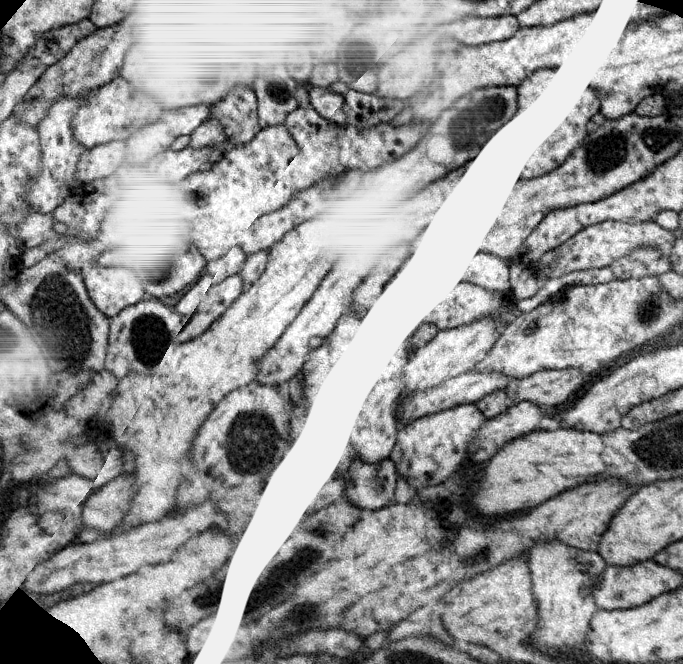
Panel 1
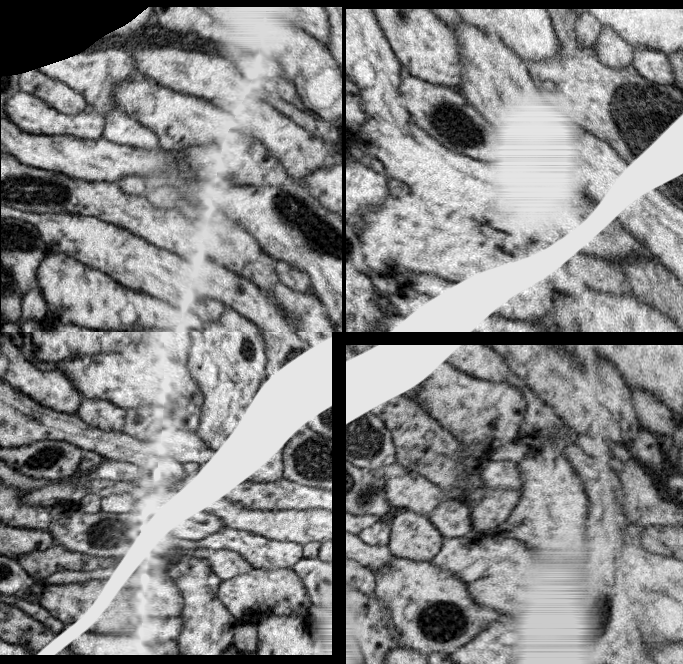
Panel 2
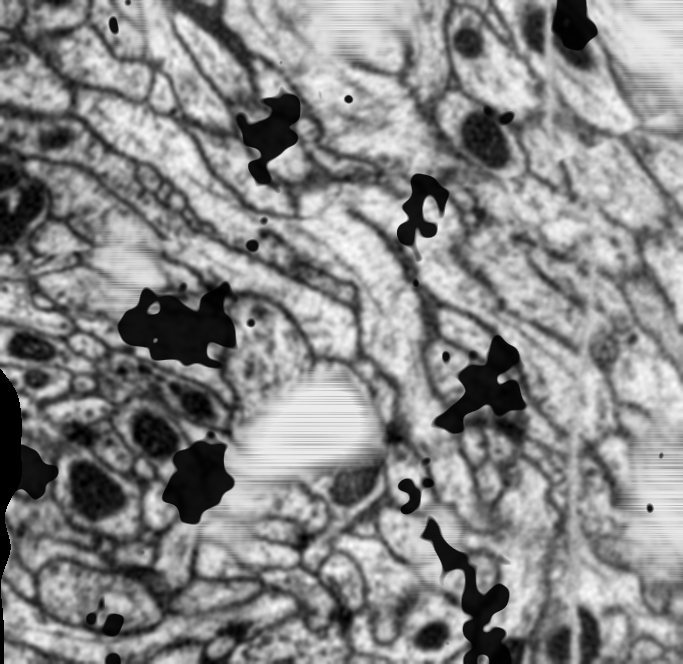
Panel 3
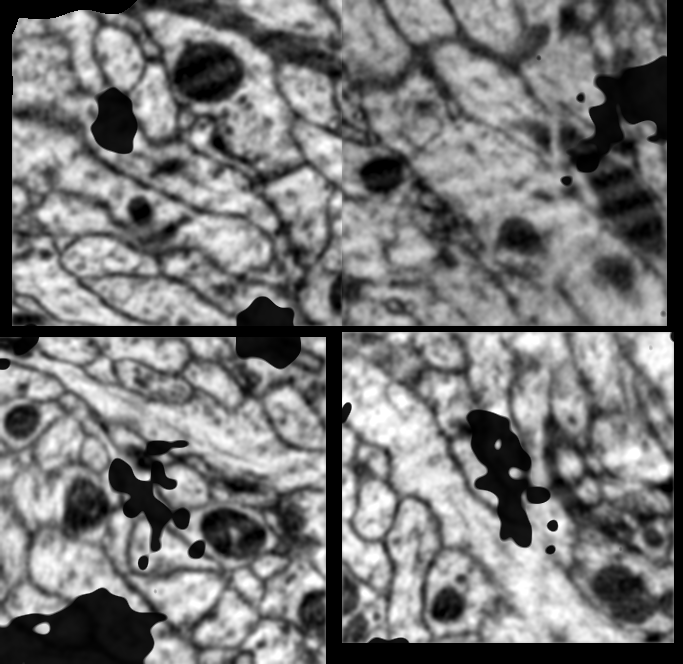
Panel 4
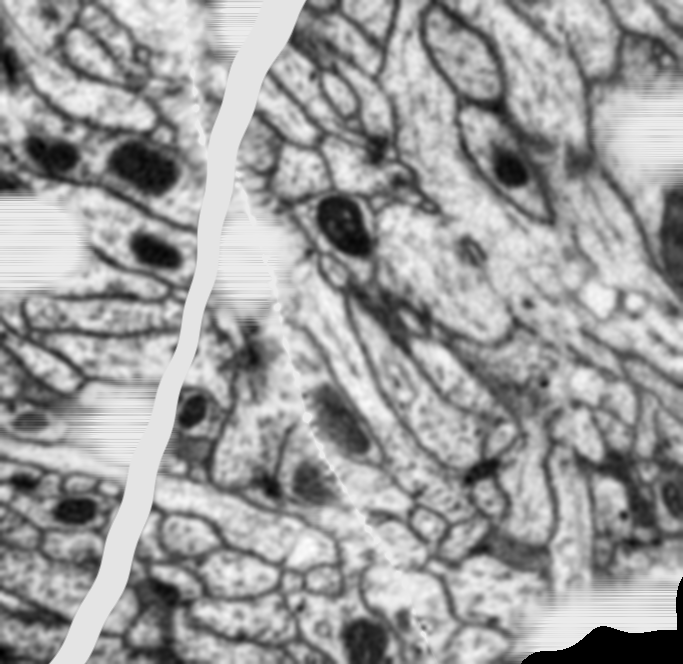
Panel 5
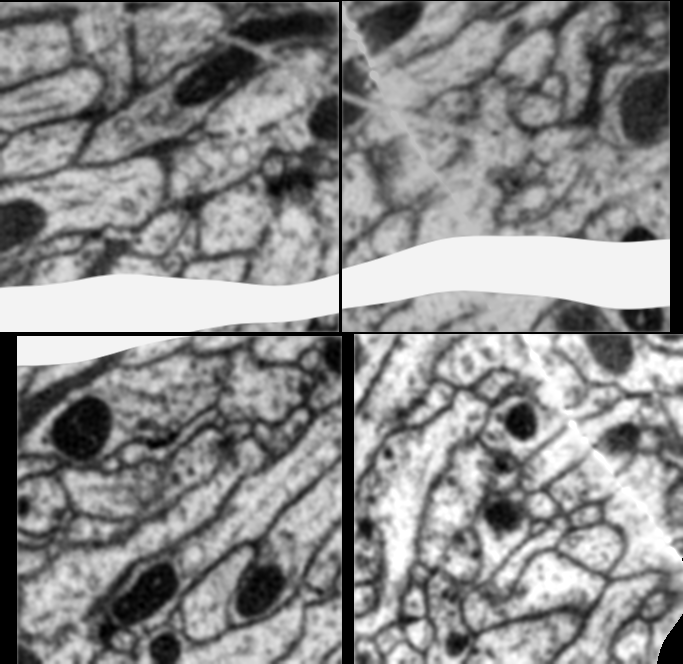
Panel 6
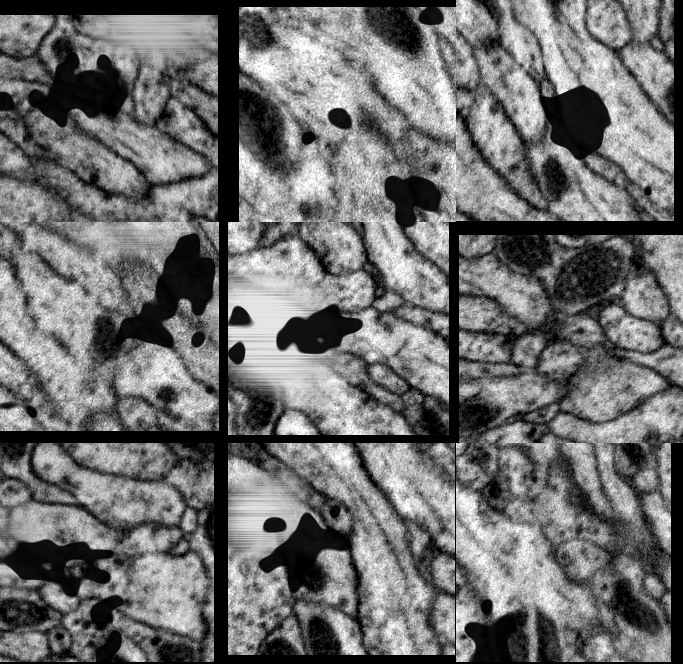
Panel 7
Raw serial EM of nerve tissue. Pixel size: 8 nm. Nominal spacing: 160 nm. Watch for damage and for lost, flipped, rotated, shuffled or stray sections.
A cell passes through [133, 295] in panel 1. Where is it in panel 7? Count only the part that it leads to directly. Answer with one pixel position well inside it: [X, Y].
[624, 332]

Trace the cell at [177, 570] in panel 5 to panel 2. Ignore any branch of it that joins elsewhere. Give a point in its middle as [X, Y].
[227, 564]

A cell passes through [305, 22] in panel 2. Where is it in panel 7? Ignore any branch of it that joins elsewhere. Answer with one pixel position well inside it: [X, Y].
[604, 19]

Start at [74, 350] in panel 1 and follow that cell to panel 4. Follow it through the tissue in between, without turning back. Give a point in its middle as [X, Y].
[413, 541]

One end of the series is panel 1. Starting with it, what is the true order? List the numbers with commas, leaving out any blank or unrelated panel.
1, 6, 4, 5, 2, 3, 7

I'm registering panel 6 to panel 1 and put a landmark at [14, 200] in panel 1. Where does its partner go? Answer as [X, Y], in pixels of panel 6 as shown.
[669, 451]

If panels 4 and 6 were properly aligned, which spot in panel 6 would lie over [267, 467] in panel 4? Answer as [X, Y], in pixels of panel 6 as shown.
[450, 452]

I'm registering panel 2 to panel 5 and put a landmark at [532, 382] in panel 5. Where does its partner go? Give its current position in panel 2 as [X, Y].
[553, 352]

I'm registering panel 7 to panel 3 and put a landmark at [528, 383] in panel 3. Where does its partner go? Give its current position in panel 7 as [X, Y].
[32, 392]

